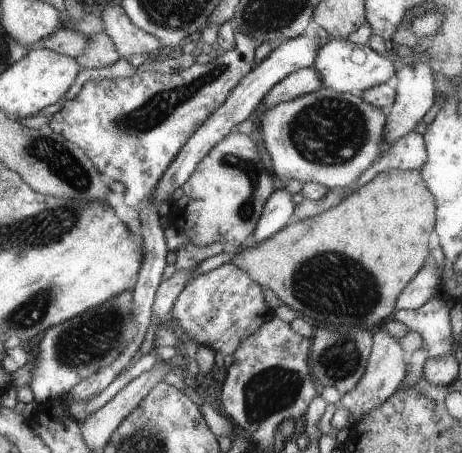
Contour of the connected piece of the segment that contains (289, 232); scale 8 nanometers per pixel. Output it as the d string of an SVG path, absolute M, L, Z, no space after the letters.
M389 169L325 213L303 221L294 219L261 243L251 238L247 251L237 251L229 263L247 271L263 289L272 289L283 304L317 325L373 327L392 317L401 293L431 259L437 208L436 196L420 170Z

